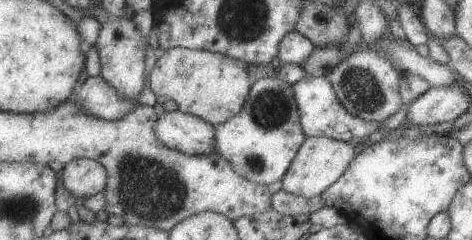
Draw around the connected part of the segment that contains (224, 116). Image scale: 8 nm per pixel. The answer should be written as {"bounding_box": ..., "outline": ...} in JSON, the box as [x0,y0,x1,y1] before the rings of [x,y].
{"bounding_box":[148,48,254,126],"outline":[[[170,48],[157,57],[148,86],[160,97],[172,99],[184,113],[201,117],[215,126],[236,117],[249,100],[254,82],[244,63],[220,52]]]}

